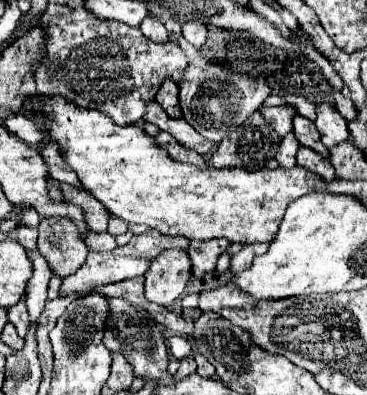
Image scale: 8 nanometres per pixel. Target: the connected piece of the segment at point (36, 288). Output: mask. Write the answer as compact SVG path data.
M26 250L26 252L28 252L28 258L32 260L32 266L34 266L34 274L32 274L32 278L30 278L30 284L28 284L28 298L26 298L26 306L28 306L30 318L32 318L32 326L30 326L30 332L28 332L28 334L34 334L36 318L42 314L44 304L46 304L48 282L50 282L50 278L52 278L52 270L48 268L48 264L46 264L46 260L40 256L40 252L36 252L36 250Z

